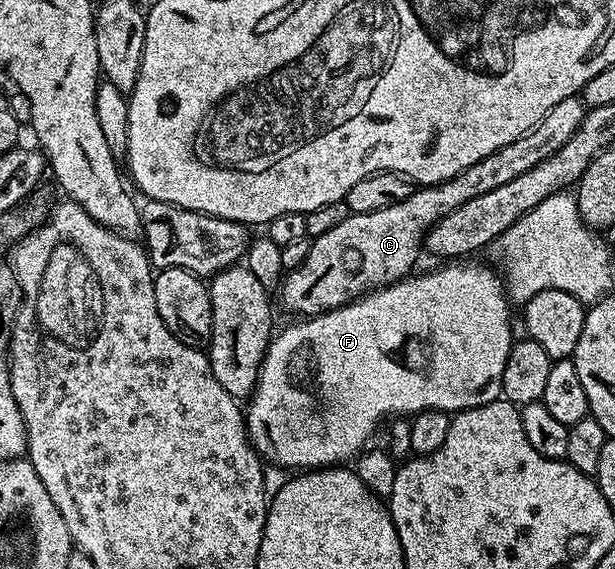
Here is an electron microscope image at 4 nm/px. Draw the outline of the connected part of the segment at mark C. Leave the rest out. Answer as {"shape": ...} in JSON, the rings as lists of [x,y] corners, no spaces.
{"shape":[[[579,95],[562,98],[562,102],[551,108],[546,118],[542,118],[542,122],[538,122],[538,126],[534,126],[532,131],[510,142],[510,146],[502,146],[502,150],[494,150],[494,154],[482,158],[482,162],[474,162],[474,166],[462,170],[462,174],[441,184],[417,187],[410,194],[410,198],[406,198],[406,202],[398,202],[398,206],[386,206],[386,210],[374,210],[370,214],[357,212],[349,214],[342,222],[338,222],[338,226],[334,226],[334,230],[326,230],[326,234],[315,237],[309,243],[306,258],[283,277],[278,293],[280,292],[280,300],[284,303],[285,310],[297,312],[295,315],[300,318],[321,316],[323,312],[346,306],[350,301],[363,296],[365,292],[375,292],[377,288],[384,288],[388,284],[396,284],[403,280],[415,269],[412,267],[415,266],[416,259],[422,256],[424,235],[439,220],[446,218],[450,210],[458,210],[462,202],[470,202],[470,198],[478,198],[478,194],[486,194],[490,190],[498,190],[498,186],[506,186],[506,182],[518,178],[518,174],[526,174],[526,170],[534,170],[538,162],[562,150],[562,146],[570,142],[570,138],[584,121],[585,111],[585,105]]]}

